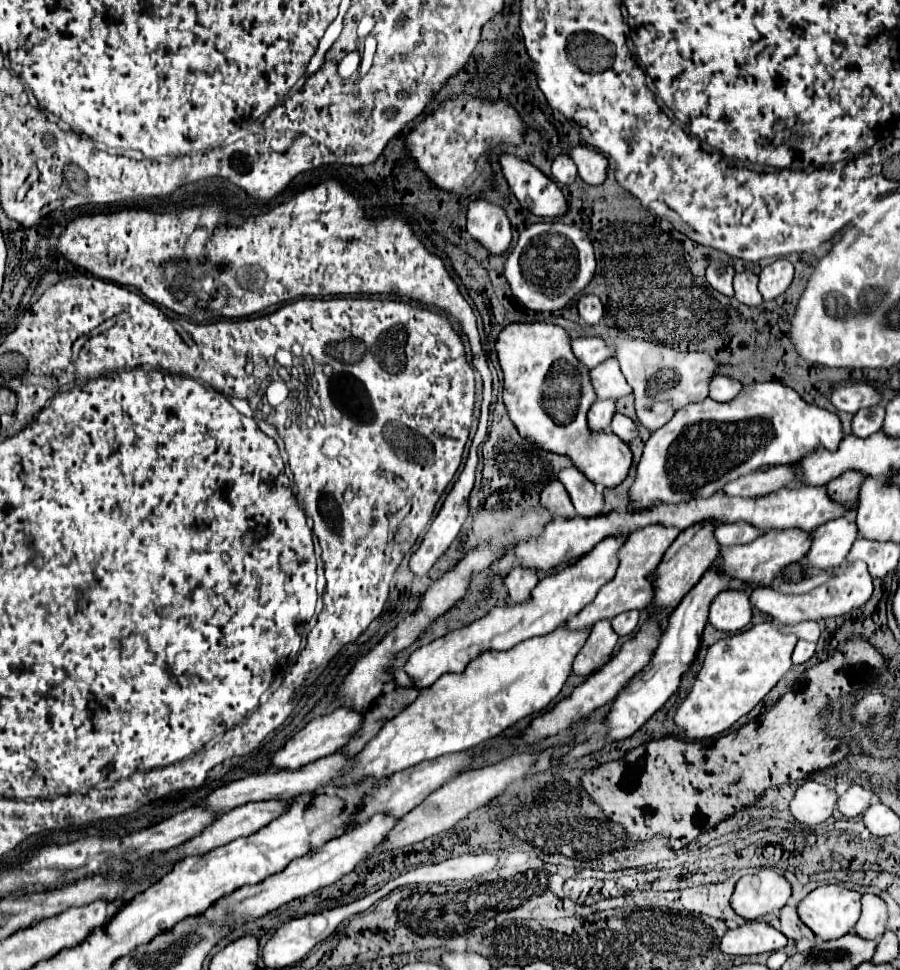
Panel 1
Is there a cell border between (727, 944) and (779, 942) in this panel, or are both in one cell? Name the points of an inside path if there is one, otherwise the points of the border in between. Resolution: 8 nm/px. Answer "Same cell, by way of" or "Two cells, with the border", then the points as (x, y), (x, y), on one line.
Same cell, by way of (774, 935)

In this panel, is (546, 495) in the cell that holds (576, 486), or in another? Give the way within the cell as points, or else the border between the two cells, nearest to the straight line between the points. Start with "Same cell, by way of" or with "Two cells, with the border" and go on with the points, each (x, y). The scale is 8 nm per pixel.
Two cells, with the border (557, 479), (559, 479), (562, 482), (562, 485), (565, 486), (566, 493), (569, 493), (570, 501), (573, 503), (574, 509), (577, 511), (578, 515)

